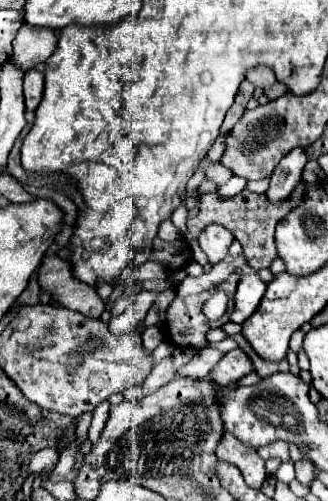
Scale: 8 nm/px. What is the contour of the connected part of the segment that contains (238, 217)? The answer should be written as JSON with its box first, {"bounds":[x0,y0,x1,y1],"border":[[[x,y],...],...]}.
{"bounds":[188,181,306,271],"border":[[[300,181],[294,187],[294,193],[282,205],[270,205],[270,201],[266,201],[264,193],[260,195],[260,193],[252,193],[248,189],[244,189],[236,197],[228,197],[228,199],[220,197],[218,193],[206,193],[206,195],[200,197],[200,213],[196,217],[188,219],[188,231],[198,237],[200,231],[210,223],[224,225],[240,241],[240,245],[244,249],[242,255],[246,257],[250,267],[260,271],[260,269],[270,267],[270,263],[278,257],[276,245],[274,245],[274,227],[276,227],[276,223],[282,221],[286,217],[286,213],[290,213],[290,209],[294,209],[294,207],[298,207],[302,203],[304,193],[306,193],[306,183],[304,181]]]}

